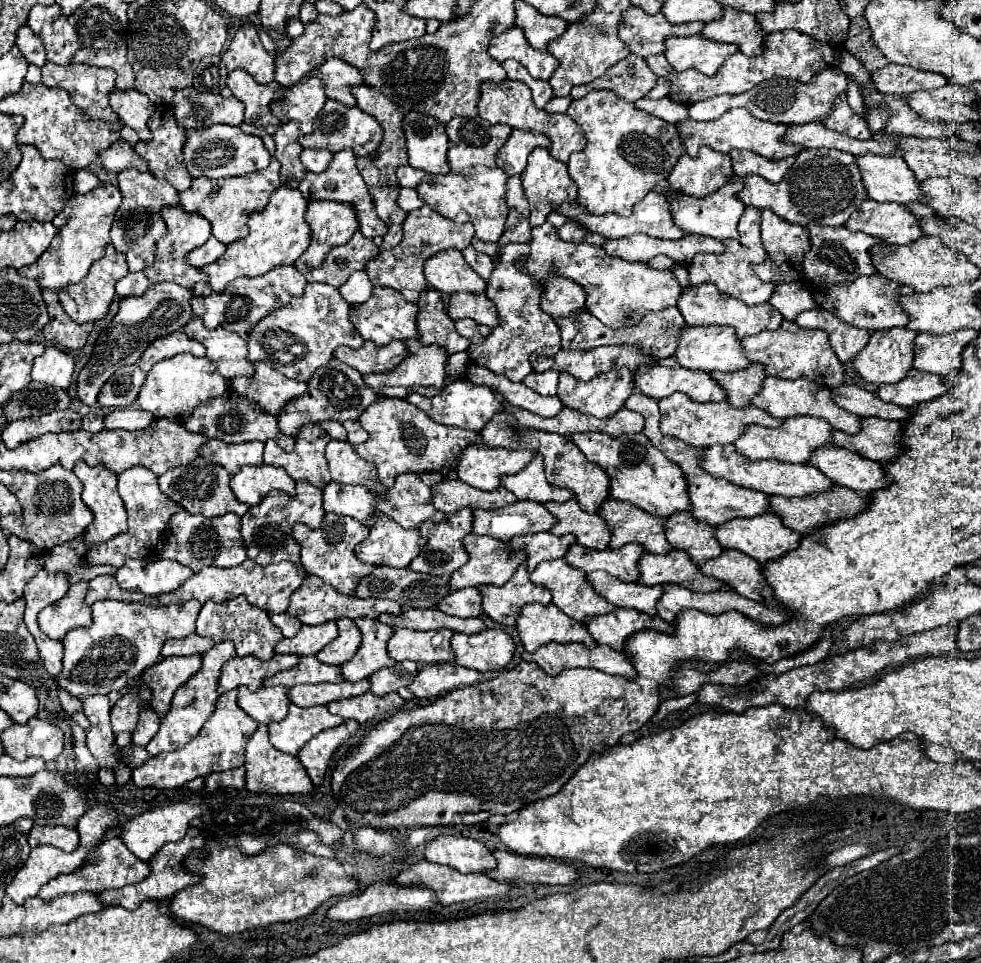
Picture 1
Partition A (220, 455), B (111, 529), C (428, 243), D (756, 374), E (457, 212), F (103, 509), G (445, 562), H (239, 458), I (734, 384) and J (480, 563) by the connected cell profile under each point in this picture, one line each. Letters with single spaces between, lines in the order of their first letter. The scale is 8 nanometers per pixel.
A H
B F
C
D I
E
G
J

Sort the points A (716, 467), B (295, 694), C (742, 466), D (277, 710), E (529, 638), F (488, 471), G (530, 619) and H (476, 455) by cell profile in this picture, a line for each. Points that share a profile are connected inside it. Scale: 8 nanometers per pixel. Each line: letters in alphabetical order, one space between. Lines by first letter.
A C
B
D
E G
F H

